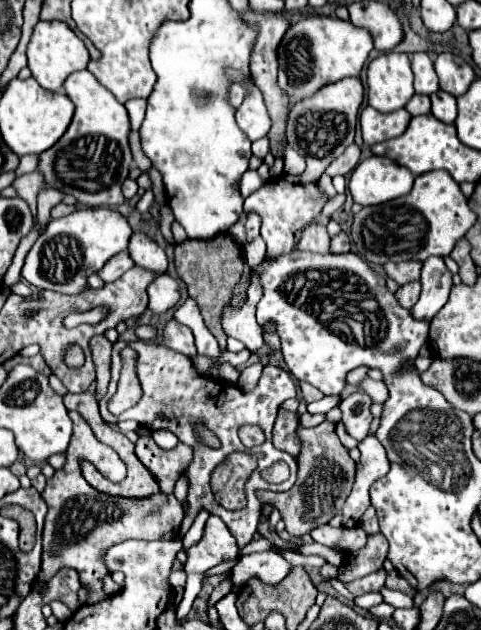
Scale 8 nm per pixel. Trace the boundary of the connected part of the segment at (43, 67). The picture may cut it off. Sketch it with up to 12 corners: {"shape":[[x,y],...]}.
{"shape":[[37,22],[27,46],[33,78],[61,90],[89,52],[65,22]]}

